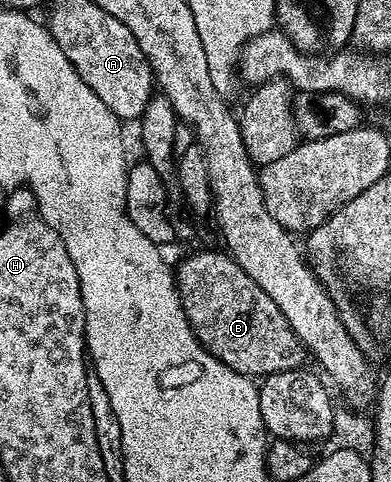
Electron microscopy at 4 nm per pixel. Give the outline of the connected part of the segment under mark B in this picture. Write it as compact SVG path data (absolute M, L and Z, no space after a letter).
M218 251L195 252L174 269L183 309L199 343L242 376L262 378L281 370L304 367L303 344L277 302L241 270L234 257Z

